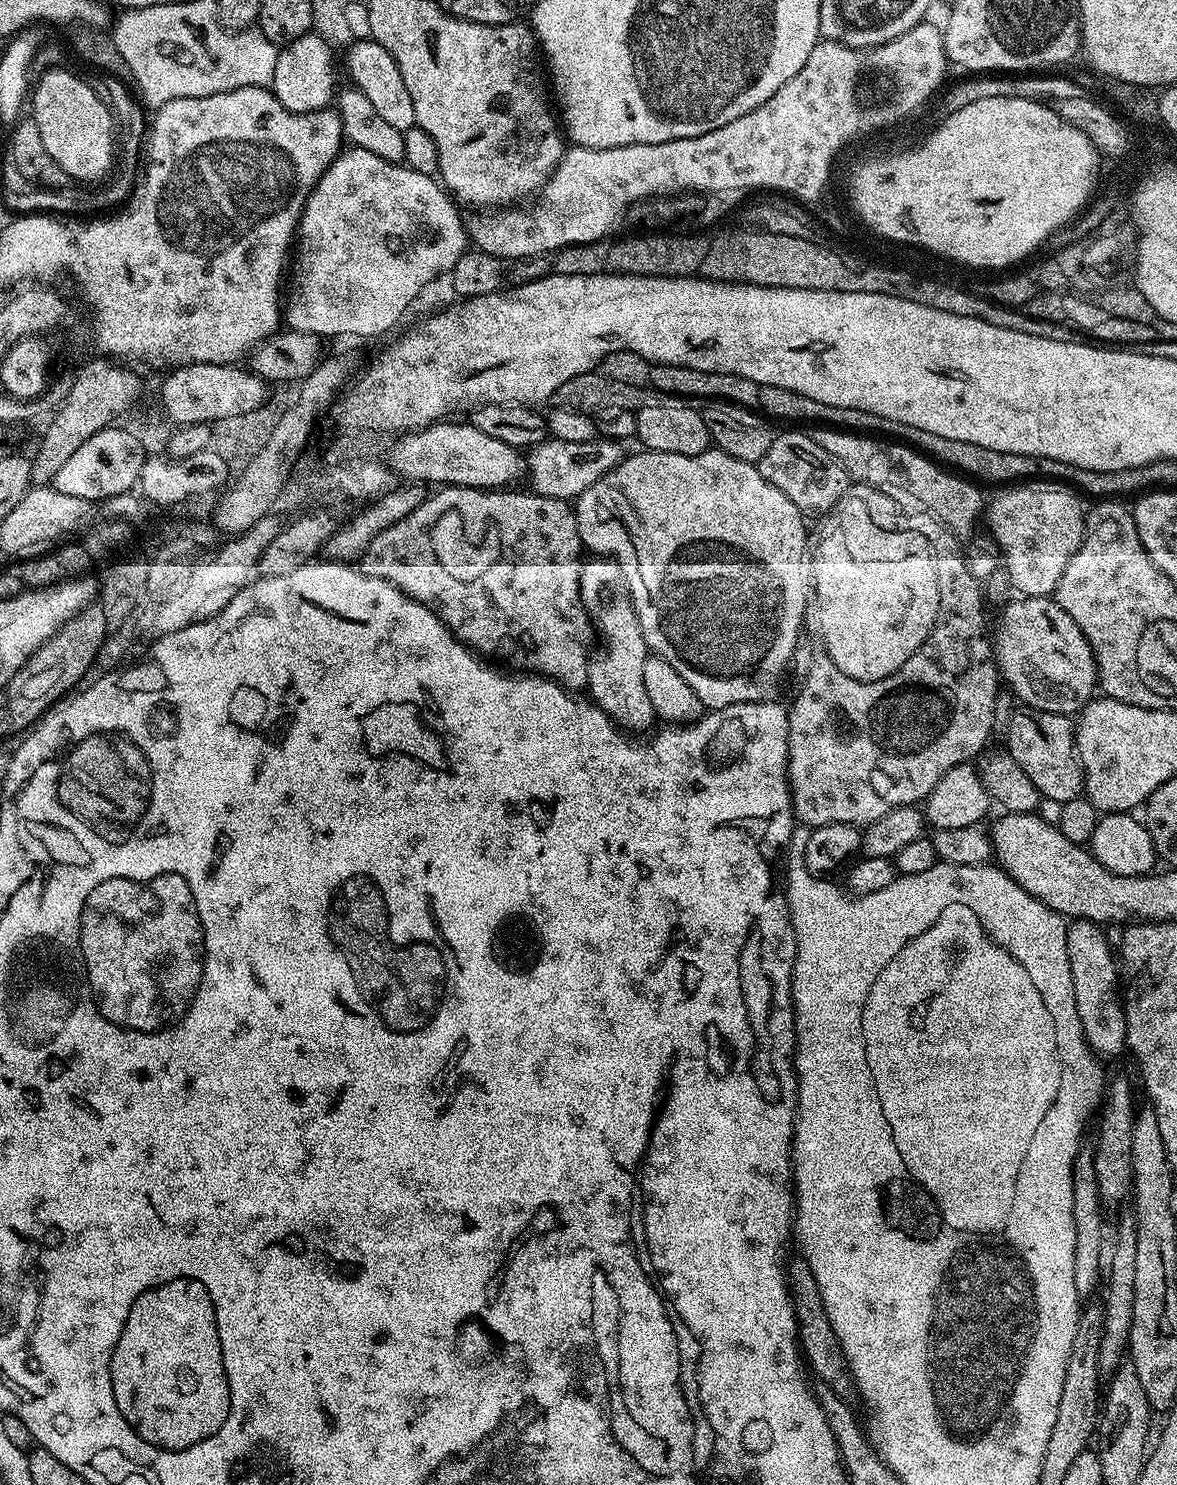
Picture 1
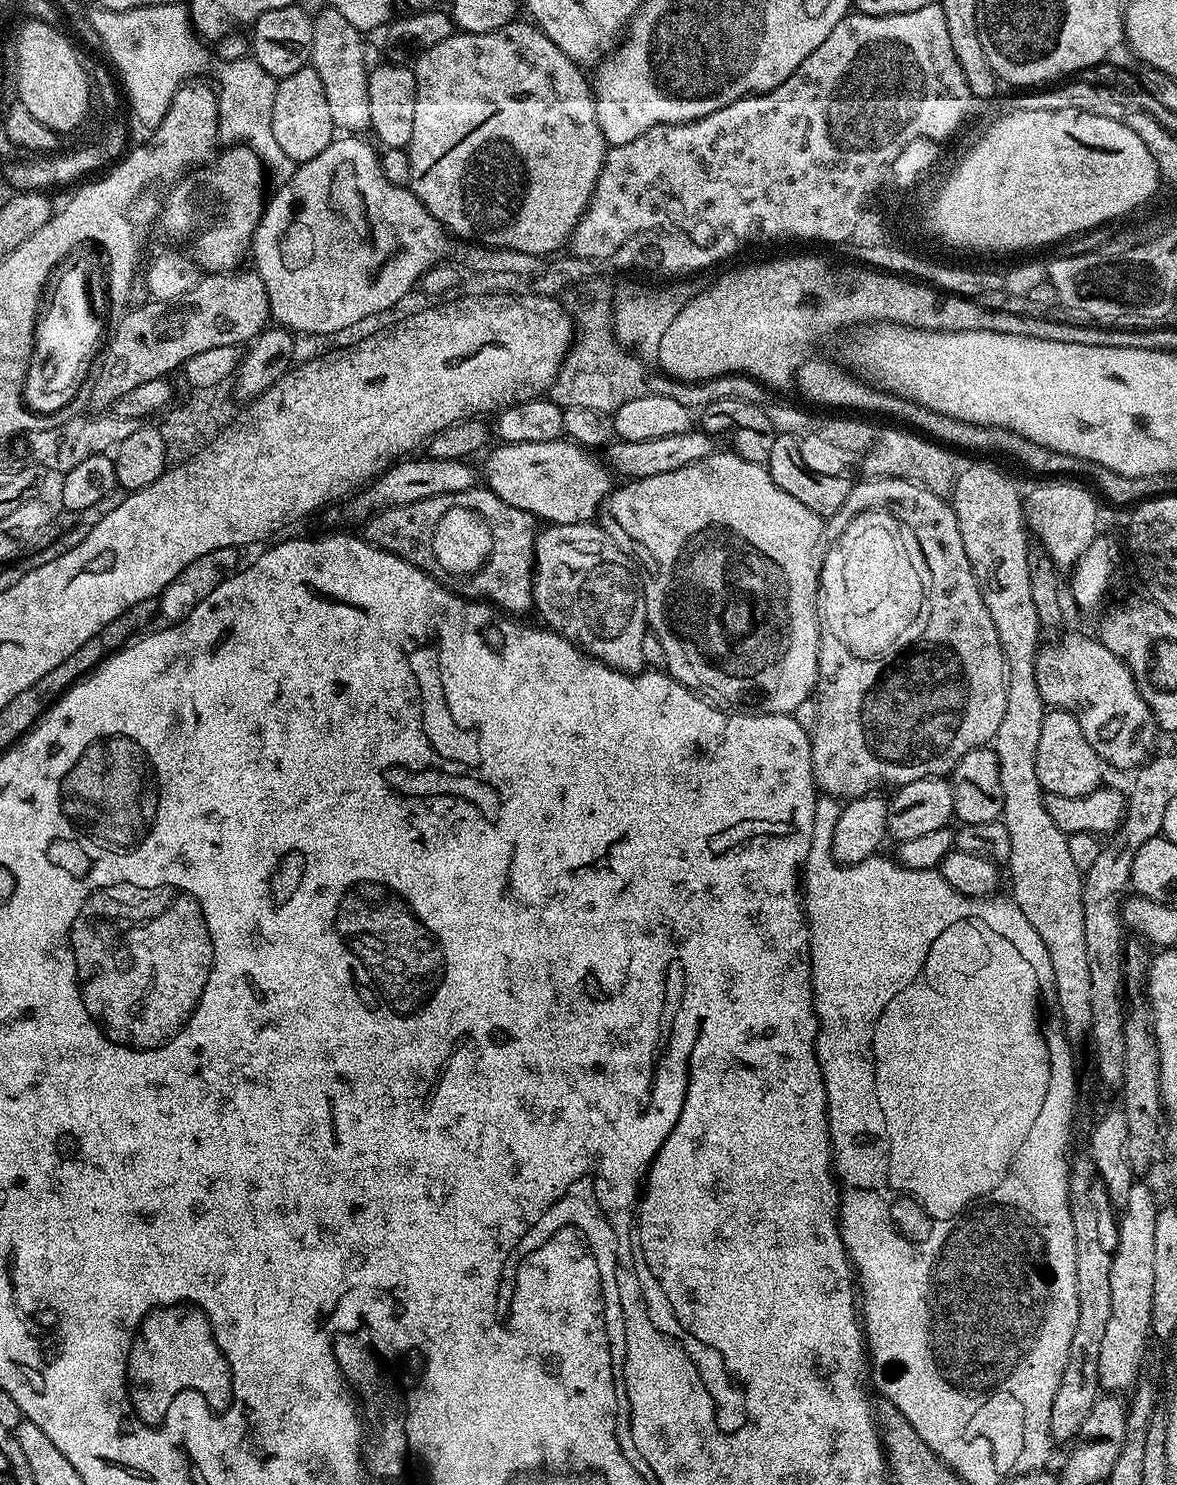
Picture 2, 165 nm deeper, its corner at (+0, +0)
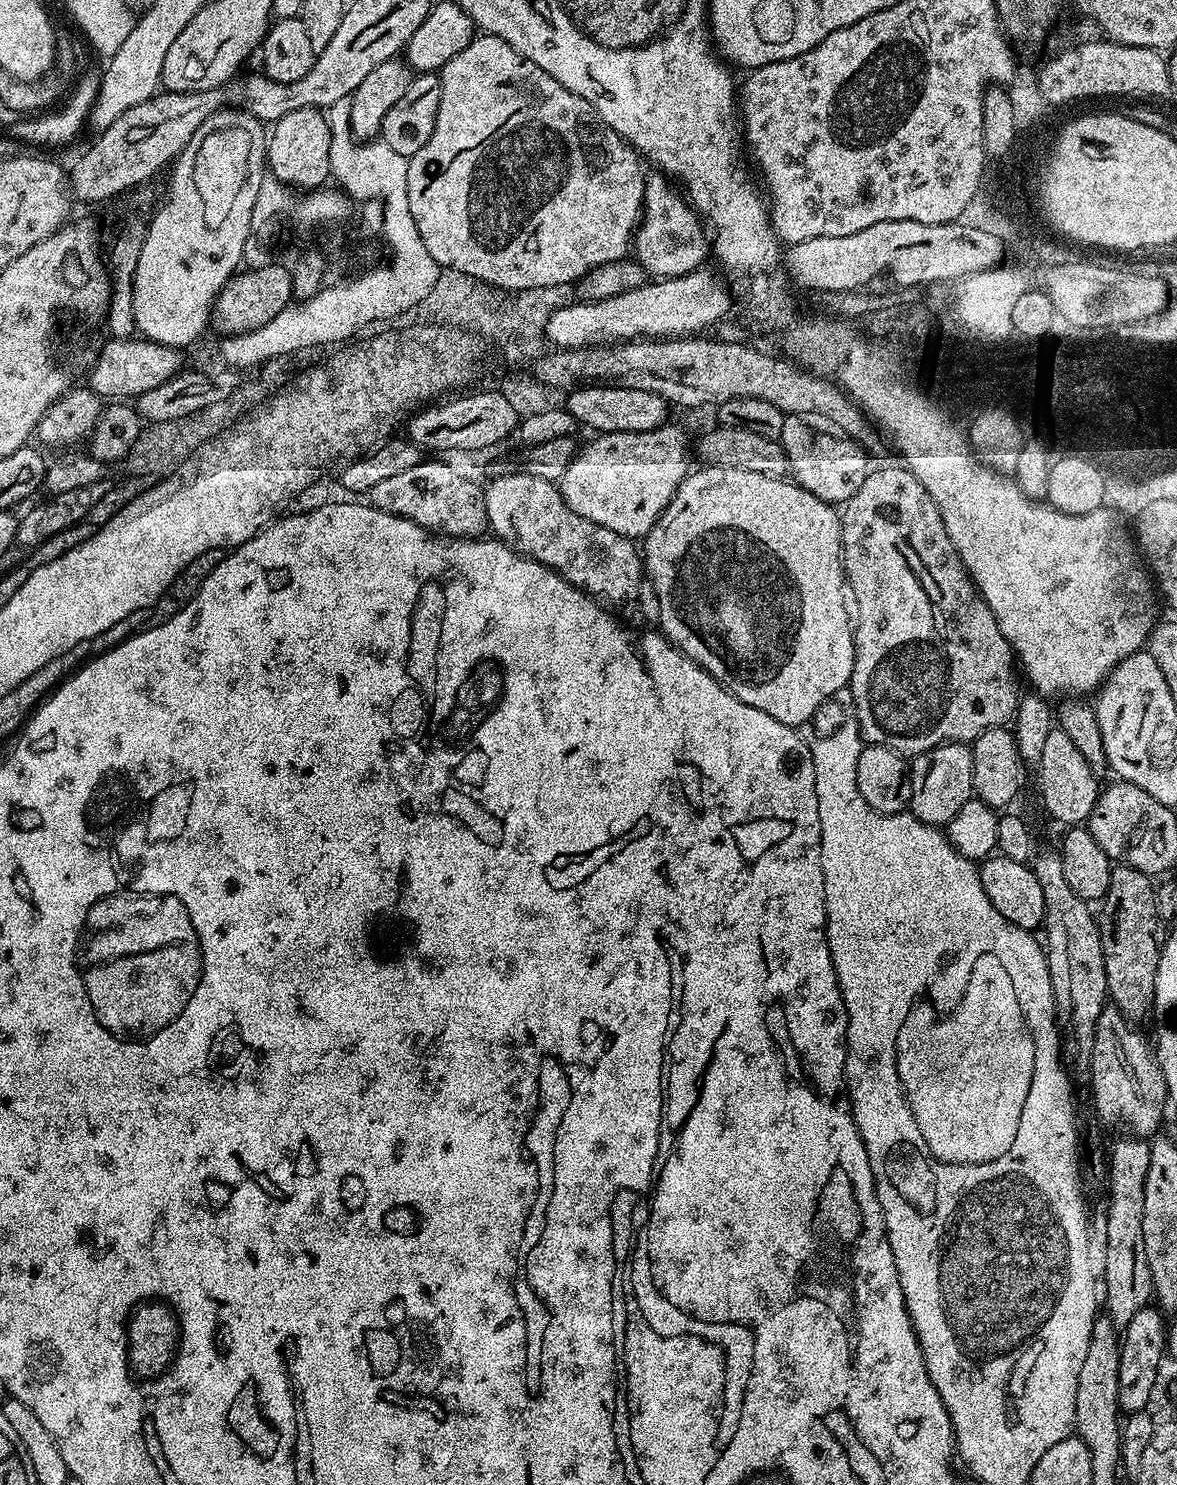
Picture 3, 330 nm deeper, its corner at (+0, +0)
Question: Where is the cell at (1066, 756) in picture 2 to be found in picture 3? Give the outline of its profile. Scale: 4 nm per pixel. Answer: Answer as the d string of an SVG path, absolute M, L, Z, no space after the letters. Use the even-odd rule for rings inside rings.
M1059 726L1053 727L1050 734L1046 734L1046 742L1042 746L1042 758L1038 765L1040 771L1040 796L1044 799L1044 808L1063 826L1080 826L1087 821L1090 810L1094 810L1094 802L1100 796L1101 785L1098 776L1092 772L1090 763L1086 762L1073 739L1064 733Z

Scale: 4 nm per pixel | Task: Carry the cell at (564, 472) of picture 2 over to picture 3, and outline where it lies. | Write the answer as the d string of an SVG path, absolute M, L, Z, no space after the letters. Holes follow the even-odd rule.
M672 423L645 432L605 432L583 445L558 481L566 506L633 542L647 536L690 471L690 436Z

